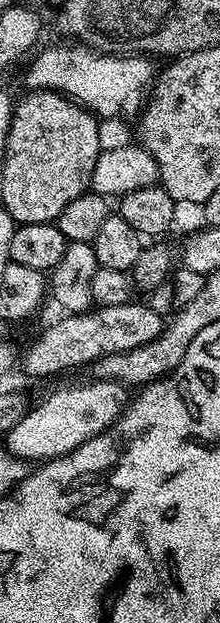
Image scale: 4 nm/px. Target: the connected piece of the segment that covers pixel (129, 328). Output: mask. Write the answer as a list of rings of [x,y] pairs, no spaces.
[[[128,303],[117,307],[105,307],[100,305],[92,307],[86,313],[69,313],[60,316],[60,321],[55,321],[31,346],[27,349],[27,354],[22,354],[21,369],[31,377],[55,377],[58,373],[67,373],[70,369],[79,369],[82,365],[92,366],[100,361],[105,355],[117,355],[118,353],[128,353],[153,339],[157,339],[163,334],[165,328],[165,318],[157,311],[151,309],[150,304],[135,305]]]

